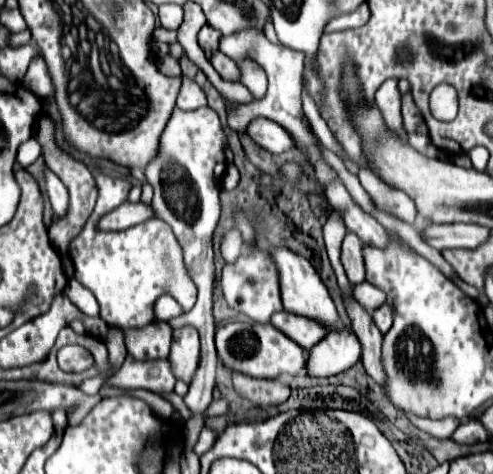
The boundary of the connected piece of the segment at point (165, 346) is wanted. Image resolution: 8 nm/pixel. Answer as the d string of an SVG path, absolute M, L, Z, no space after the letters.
M154 321L142 329L128 329L124 335L128 353L134 359L168 359L172 345L172 327L166 321Z

